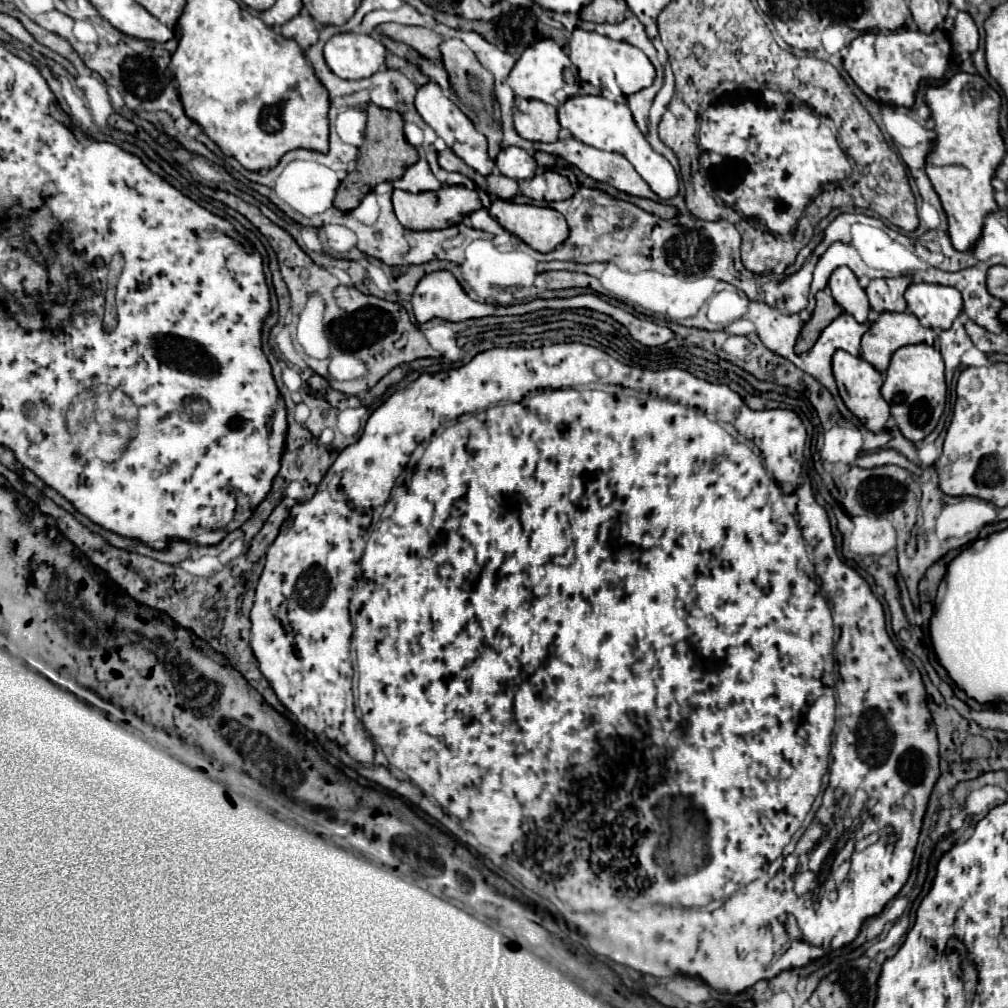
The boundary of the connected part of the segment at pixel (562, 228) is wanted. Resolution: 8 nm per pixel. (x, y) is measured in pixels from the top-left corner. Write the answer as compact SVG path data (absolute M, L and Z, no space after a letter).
M496 199L490 207L490 213L506 231L520 237L526 245L540 253L550 253L568 237L564 215L550 207L516 205Z

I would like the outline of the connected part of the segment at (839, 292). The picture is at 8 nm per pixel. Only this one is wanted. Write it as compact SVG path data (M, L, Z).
M838 267L830 281L828 287L832 291L832 297L836 299L836 303L850 313L858 323L866 323L868 321L868 313L870 313L870 301L866 297L866 291L860 287L856 275L848 269L848 267Z

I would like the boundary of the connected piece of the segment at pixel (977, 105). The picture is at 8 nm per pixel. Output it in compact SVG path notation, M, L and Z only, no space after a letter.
M956 73L948 83L926 89L926 101L936 123L934 149L926 159L926 173L948 217L948 233L956 251L970 251L982 237L984 219L998 211L990 185L994 169L1006 155L1000 135L1000 95L978 73Z

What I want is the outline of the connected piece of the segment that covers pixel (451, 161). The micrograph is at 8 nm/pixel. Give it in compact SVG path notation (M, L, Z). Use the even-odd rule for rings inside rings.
M444 149L444 151L438 155L438 163L440 163L440 167L444 167L446 171L456 171L456 155L454 155L450 149Z

